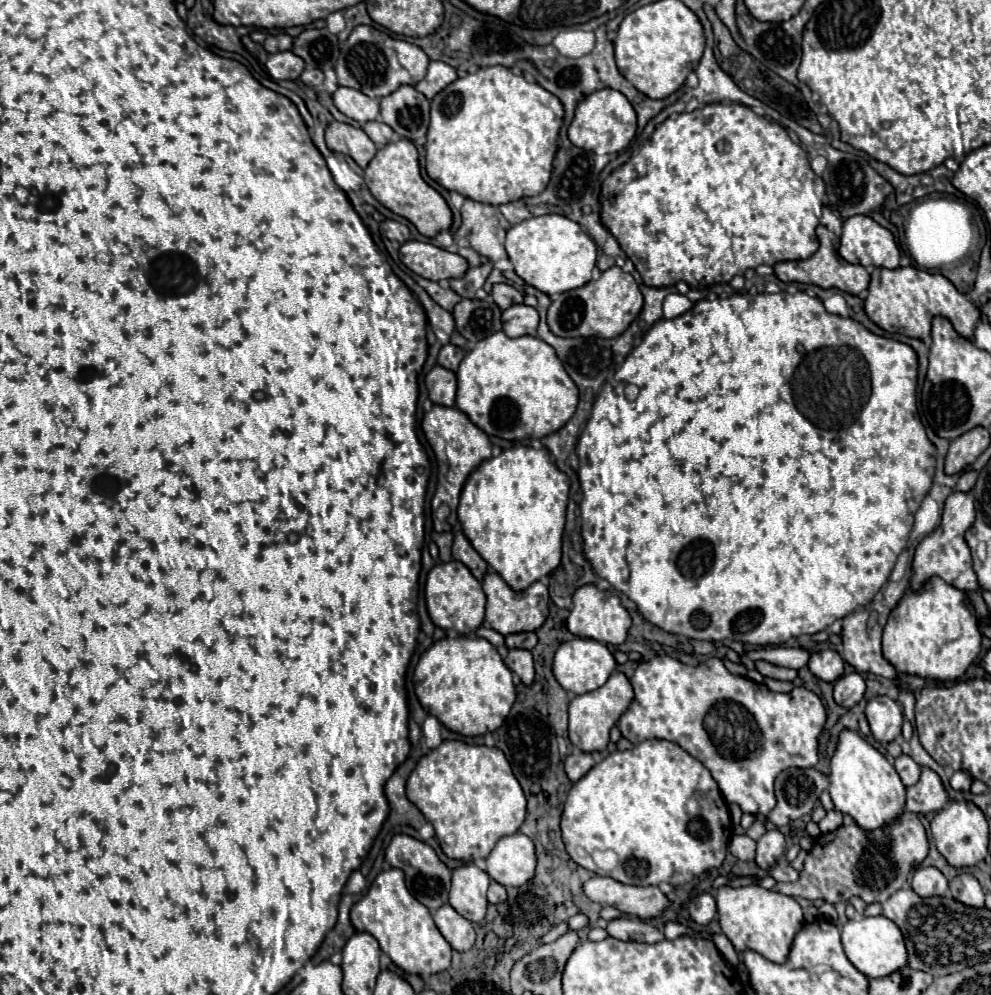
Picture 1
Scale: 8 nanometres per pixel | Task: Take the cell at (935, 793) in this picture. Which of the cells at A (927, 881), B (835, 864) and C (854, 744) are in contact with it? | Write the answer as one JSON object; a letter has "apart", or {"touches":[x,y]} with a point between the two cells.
{"A":"apart","B":{"touches":[912,811]},"C":{"touches":[904,799]}}

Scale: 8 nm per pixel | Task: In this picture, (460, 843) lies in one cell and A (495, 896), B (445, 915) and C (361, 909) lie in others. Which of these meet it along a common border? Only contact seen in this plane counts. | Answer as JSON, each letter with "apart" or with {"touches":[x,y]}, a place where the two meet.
{"A":"apart","B":"apart","C":"apart"}

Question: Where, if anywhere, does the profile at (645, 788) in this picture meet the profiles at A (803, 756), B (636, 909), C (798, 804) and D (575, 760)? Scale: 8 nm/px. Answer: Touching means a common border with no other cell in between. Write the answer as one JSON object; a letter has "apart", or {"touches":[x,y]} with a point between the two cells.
{"A":{"touches":[693,757]},"B":{"touches":[627,883]},"C":"apart","D":{"touches":[585,772]}}

